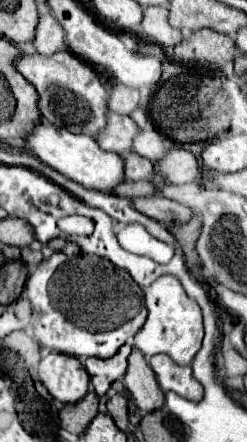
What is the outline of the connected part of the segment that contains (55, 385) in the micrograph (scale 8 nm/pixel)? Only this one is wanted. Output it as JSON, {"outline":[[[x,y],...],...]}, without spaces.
{"outline":[[[49,353],[39,363],[39,379],[61,403],[77,403],[89,391],[89,373],[77,357]]]}

